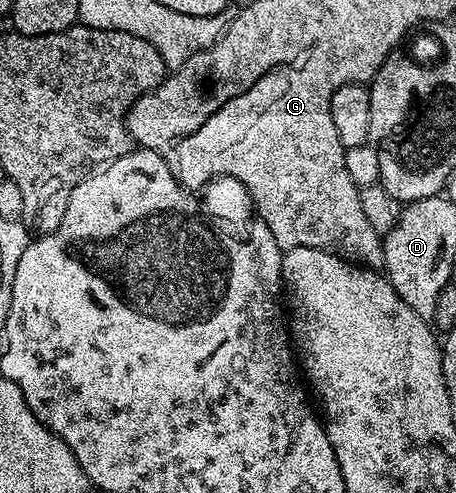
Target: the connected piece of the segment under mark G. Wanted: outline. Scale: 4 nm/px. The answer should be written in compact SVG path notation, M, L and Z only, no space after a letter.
M234 18L227 26L225 34L213 46L209 46L204 52L196 52L196 56L189 58L180 69L163 78L155 90L150 90L135 100L134 106L126 114L126 127L131 139L141 149L156 152L170 167L179 168L178 166L184 165L185 162L195 162L198 171L195 172L194 178L190 174L181 175L180 178L182 185L187 188L193 187L193 182L198 188L205 187L211 179L220 176L240 180L251 194L257 217L262 217L261 225L272 232L272 240L276 240L283 252L307 246L335 254L346 262L353 262L356 266L365 266L368 270L378 272L383 269L383 235L378 234L372 224L368 224L364 211L360 209L359 187L352 184L352 178L344 168L346 147L340 144L339 134L334 134L336 127L332 120L332 92L340 88L338 74L342 74L342 70L346 70L346 58L338 58L338 38L334 38L334 30L302 30L302 22L237 22Z

